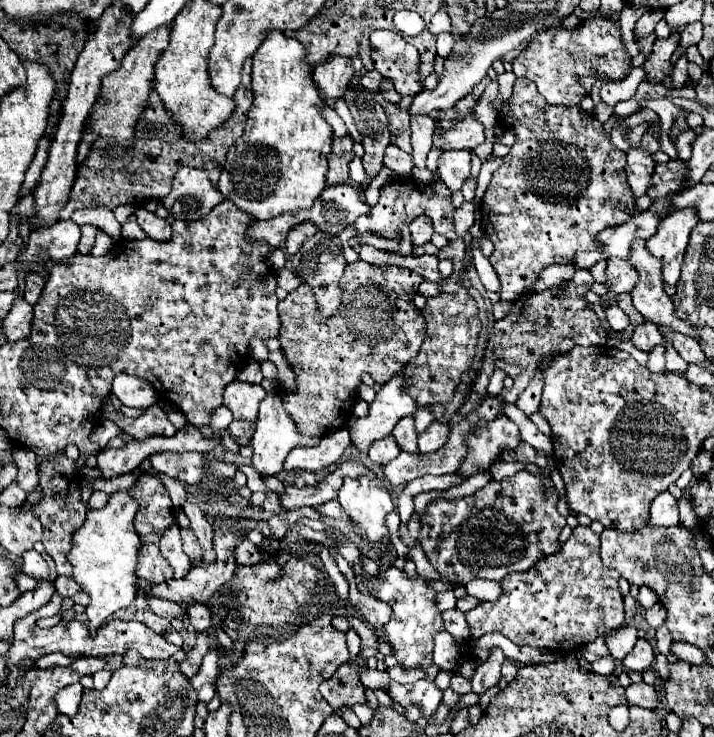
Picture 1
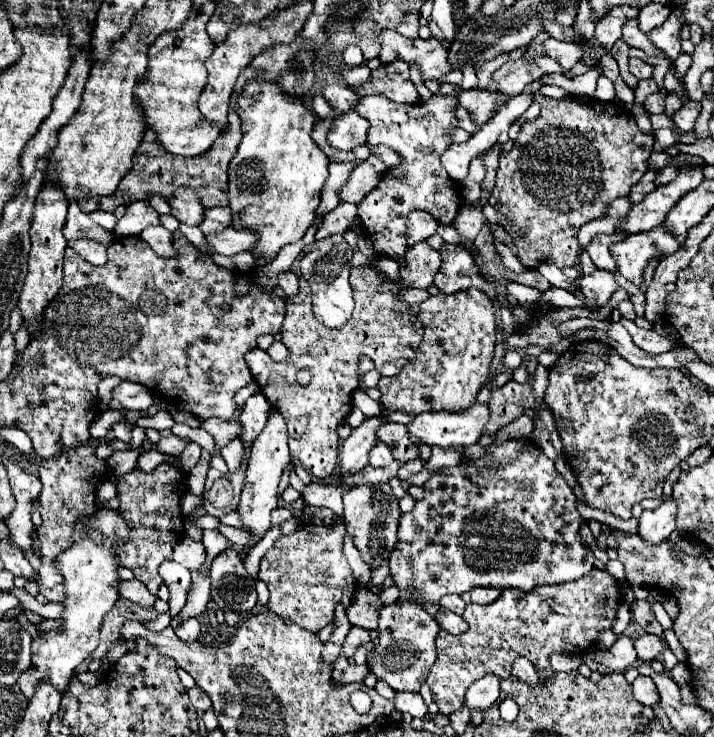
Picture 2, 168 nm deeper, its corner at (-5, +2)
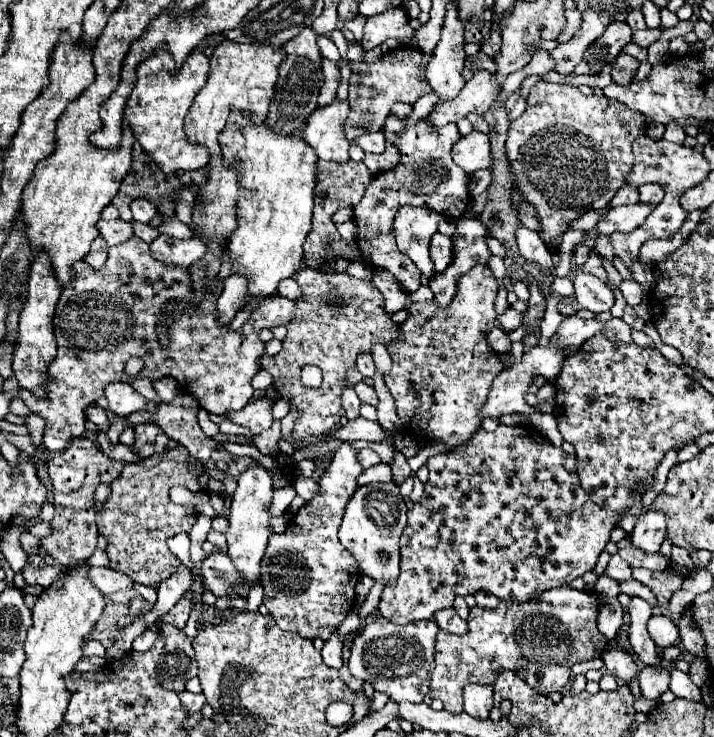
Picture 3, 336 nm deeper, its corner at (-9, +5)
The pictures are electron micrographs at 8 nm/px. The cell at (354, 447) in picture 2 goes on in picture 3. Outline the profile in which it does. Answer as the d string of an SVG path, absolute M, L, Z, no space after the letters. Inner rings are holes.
M343 443L319 479L319 493L297 511L285 533L269 537L269 547L261 559L259 581L265 593L263 605L281 629L295 631L309 641L327 641L355 601L355 585L361 573L353 555L341 545L337 533L345 505L357 489L357 477L361 473L363 467L357 463L357 451Z

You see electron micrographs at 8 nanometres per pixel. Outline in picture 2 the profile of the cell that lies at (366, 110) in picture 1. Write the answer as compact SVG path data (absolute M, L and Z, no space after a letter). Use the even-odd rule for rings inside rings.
M371 154L365 162L361 162L353 172L351 172L351 178L349 182L341 188L341 194L339 198L343 202L353 202L353 204L359 204L361 198L365 198L365 194L369 194L369 190L377 188L377 182L381 182L381 174L385 174L387 166L385 162Z

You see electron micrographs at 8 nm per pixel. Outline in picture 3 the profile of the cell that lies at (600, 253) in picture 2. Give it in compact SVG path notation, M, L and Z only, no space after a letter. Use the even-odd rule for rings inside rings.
M591 253L591 255L589 255L589 259L587 259L587 263L581 267L581 271L591 273L591 275L595 275L597 279L601 279L603 283L607 283L607 273L605 273L605 269L603 269L603 265L601 265L601 257L599 257L597 253Z

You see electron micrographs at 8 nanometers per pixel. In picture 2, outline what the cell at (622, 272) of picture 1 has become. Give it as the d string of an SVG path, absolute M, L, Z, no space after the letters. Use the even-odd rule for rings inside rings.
M597 270L591 276L583 276L577 286L583 292L585 300L599 308L607 304L611 294L617 290L617 274L607 272L607 270Z

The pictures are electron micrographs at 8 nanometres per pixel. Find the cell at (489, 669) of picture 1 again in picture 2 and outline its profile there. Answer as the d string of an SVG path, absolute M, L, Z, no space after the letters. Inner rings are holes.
M487 674L485 678L473 682L467 690L467 696L465 696L465 706L475 710L475 708L489 708L491 704L495 704L499 700L499 690L501 686L501 678L495 678L495 674Z

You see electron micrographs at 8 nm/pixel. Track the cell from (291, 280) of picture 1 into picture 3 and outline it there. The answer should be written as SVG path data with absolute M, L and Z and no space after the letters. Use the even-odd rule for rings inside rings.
M289 277L289 279L285 279L283 283L279 283L279 289L277 289L277 293L279 293L281 297L287 297L287 299L295 301L295 299L301 295L301 289L299 289L297 281Z

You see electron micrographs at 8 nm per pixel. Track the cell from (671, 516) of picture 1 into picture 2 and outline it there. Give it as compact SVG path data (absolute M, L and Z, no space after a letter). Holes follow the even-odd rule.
M669 496L655 510L643 510L639 518L639 536L645 540L645 544L659 544L675 530L675 518L677 504Z

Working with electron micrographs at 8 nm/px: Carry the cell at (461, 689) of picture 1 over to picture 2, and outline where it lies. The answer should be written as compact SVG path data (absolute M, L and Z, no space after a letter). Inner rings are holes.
M593 568L591 574L575 582L565 582L557 586L537 586L537 590L531 590L529 594L525 594L523 590L503 590L501 596L491 604L485 606L475 602L467 604L463 618L469 622L469 630L463 632L461 636L451 636L449 632L441 630L437 636L437 660L431 666L427 684L431 686L435 702L439 704L439 712L445 716L457 712L465 702L467 688L489 672L497 674L503 680L509 678L511 664L519 656L525 656L537 670L543 670L549 668L549 656L553 652L579 654L587 650L599 638L599 632L611 630L615 626L619 602L621 602L621 590L615 576L611 576L606 570Z

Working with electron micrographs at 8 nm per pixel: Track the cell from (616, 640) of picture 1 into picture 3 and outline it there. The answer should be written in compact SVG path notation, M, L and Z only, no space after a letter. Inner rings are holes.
M609 649L601 655L601 659L605 663L605 671L623 685L629 685L637 675L637 665L623 649Z

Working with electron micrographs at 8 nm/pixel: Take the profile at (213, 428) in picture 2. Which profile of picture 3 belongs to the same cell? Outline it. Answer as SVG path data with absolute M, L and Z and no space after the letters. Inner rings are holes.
M259 397L255 401L247 403L247 407L243 407L241 411L229 413L227 419L249 427L253 433L261 433L261 431L269 429L273 423L271 409L273 409L273 401L269 397Z

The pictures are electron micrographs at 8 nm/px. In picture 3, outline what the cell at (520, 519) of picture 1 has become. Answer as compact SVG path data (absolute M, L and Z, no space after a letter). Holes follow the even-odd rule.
M499 425L495 431L479 431L467 445L451 451L449 455L443 453L443 455L431 457L427 461L429 479L425 483L425 493L423 493L421 501L415 503L413 509L409 511L411 515L407 517L407 527L403 529L403 535L401 535L401 575L395 585L389 585L383 589L381 601L379 601L381 615L397 625L407 625L413 621L431 619L433 613L439 609L453 607L455 595L465 597L465 595L473 595L477 591L493 593L503 601L525 603L529 599L537 599L537 595L541 595L547 589L569 585L573 579L591 571L595 567L597 557L605 549L611 531L619 525L619 521L627 515L637 519L637 517L641 517L641 513L645 513L645 509L641 505L641 495L637 495L637 499L633 499L633 507L629 511L625 511L625 515L617 515L617 511L605 511L605 507L587 499L587 493L581 487L577 487L579 477L565 469L563 459L565 459L565 451L561 447L553 447L537 429L531 429L531 425Z

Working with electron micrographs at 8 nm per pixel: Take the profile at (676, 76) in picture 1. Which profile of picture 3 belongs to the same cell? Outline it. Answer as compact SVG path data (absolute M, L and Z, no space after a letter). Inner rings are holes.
M669 125L669 127L665 129L663 139L665 139L665 141L671 141L671 143L677 143L677 145L683 145L685 131L683 131L679 125Z

